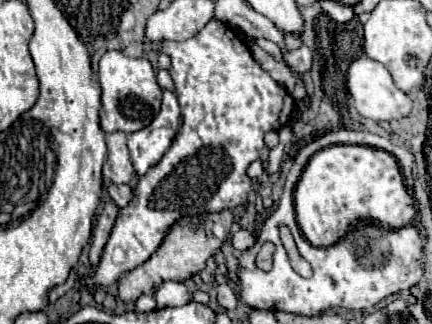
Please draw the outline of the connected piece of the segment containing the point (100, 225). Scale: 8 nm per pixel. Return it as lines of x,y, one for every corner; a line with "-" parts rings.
112,200
106,202
98,220
96,220
96,226
92,230
92,240
90,240
90,262
92,262
92,266
96,266
100,260
102,248
110,236
110,230
114,226
116,216
118,216
118,206

